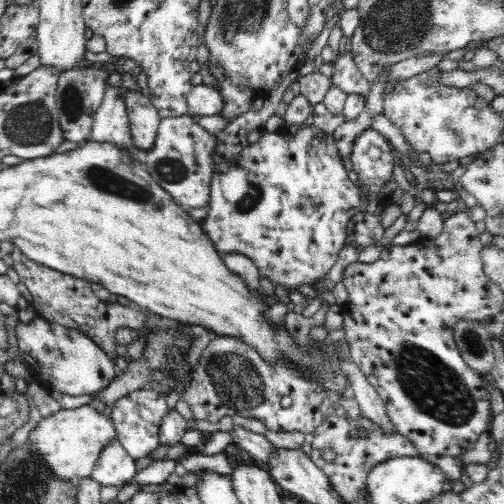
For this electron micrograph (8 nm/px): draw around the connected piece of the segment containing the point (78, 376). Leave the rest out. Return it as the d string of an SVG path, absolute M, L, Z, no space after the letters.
M40 316L15 328L21 358L27 362L31 375L49 389L70 396L93 395L110 384L116 376L114 361L88 335L79 329L50 322Z

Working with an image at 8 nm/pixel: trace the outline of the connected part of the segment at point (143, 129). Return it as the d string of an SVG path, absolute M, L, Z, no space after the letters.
M124 88L122 93L133 143L144 151L155 141L160 116L146 94Z

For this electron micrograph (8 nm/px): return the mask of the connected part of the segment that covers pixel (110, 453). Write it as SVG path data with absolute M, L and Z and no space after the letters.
M114 437L106 441L91 472L91 478L101 486L116 486L133 482L135 475L134 460L120 440Z

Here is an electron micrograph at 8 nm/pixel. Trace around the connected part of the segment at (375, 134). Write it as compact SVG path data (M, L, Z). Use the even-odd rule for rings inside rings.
M376 129L364 130L354 142L351 161L353 163L352 176L358 188L371 190L371 197L377 199L380 187L393 176L392 169L396 164L396 154L385 136ZM370 148L380 152L378 158L368 155Z

